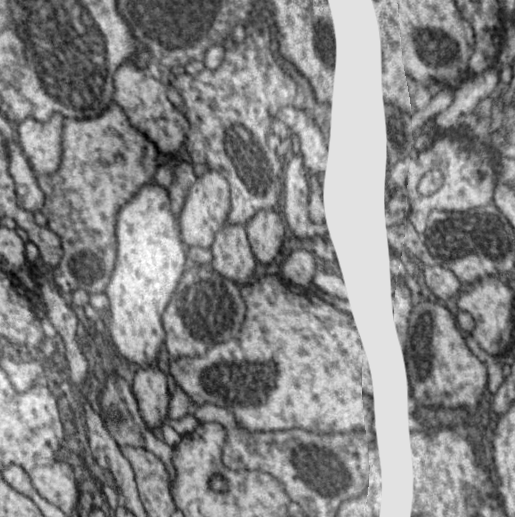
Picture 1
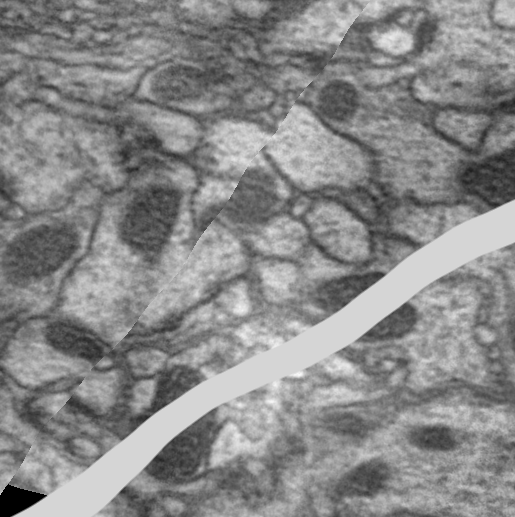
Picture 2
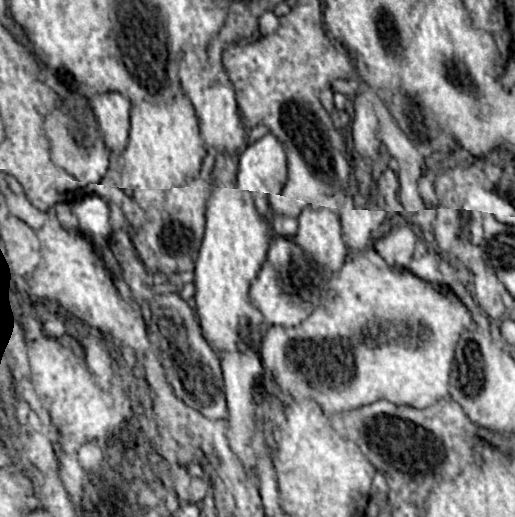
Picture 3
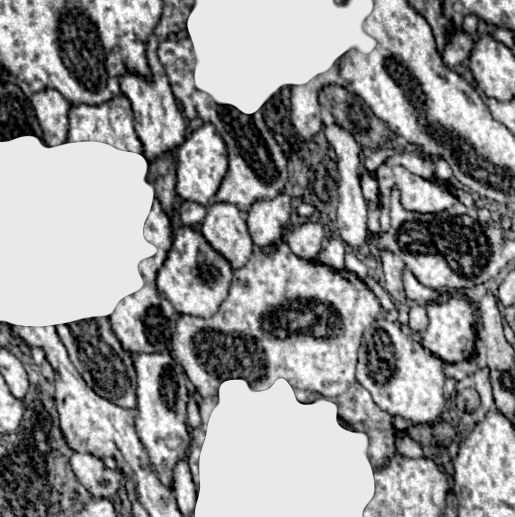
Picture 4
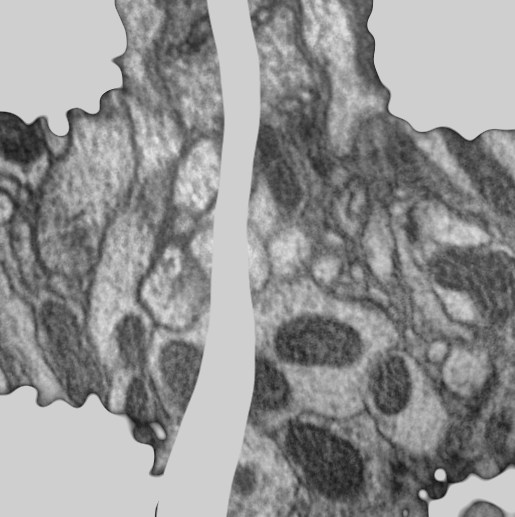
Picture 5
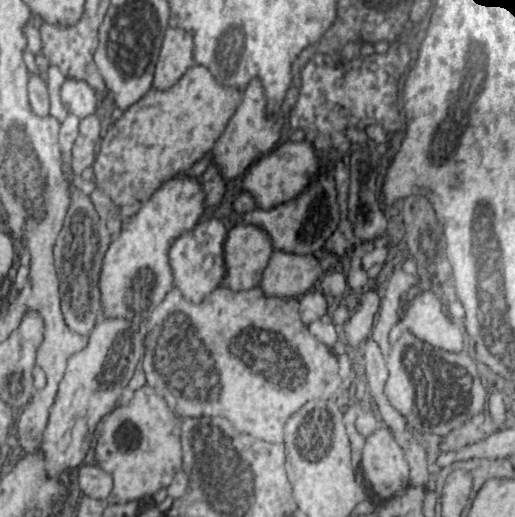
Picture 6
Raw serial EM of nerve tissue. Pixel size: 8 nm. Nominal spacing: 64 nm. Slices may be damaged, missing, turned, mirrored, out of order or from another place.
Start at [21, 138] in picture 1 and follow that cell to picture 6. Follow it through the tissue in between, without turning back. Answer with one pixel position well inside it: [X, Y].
[176, 58]

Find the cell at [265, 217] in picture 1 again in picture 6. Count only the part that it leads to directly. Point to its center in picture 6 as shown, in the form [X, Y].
[285, 275]

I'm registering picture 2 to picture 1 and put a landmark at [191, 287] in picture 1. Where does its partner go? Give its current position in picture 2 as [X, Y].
[273, 189]

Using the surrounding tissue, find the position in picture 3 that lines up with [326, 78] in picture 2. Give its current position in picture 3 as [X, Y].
[162, 259]

